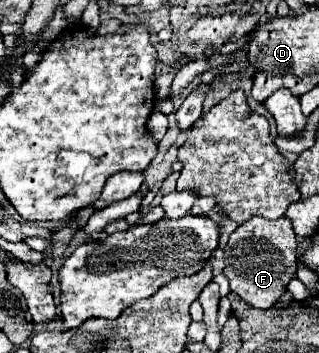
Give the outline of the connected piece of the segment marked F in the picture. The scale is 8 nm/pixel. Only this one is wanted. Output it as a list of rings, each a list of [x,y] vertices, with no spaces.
[[[254,216],[246,220],[230,234],[224,248],[224,258],[224,276],[230,282],[230,290],[254,308],[272,308],[286,292],[286,286],[296,276],[298,268],[298,242],[292,230],[292,222],[286,216],[276,220]]]

